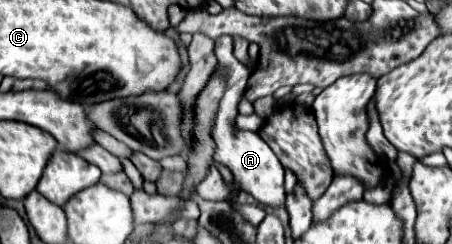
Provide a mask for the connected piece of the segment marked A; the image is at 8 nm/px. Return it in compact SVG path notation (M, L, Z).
M218 38L216 40L214 52L216 52L216 58L218 58L218 74L224 78L226 90L224 90L224 96L218 104L218 110L216 110L216 116L214 116L214 126L212 126L212 138L216 142L214 162L230 168L230 172L234 174L234 182L240 190L252 194L264 206L276 208L276 206L282 206L284 200L286 200L284 166L280 166L280 160L276 158L272 148L268 148L268 144L256 132L236 128L238 104L240 104L244 92L246 92L246 82L248 82L250 70L236 60L236 56L232 54L232 48L234 48L232 38Z

